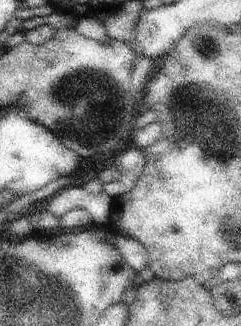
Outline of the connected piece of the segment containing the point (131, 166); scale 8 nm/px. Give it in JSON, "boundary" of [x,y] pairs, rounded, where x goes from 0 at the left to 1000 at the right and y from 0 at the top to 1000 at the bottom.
{"boundary":[[[527,460],[510,472],[485,479],[485,503],[477,503],[494,521],[502,521],[502,540],[461,558],[461,564],[436,564],[427,571],[427,589],[469,613],[469,607],[494,607],[502,595],[535,589],[560,577],[568,564],[568,546],[585,540],[593,515],[602,515],[602,479],[585,460]]]}

